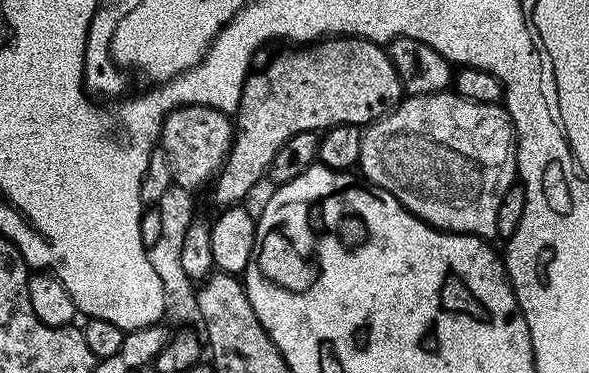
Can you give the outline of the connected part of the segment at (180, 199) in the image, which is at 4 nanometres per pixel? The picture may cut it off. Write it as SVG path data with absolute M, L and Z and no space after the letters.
M172 184L161 196L157 203L157 209L161 216L161 236L157 238L157 243L148 247L150 263L153 272L161 279L162 292L164 293L165 308L164 317L179 322L175 324L187 324L189 320L197 322L200 318L200 308L197 304L198 294L193 279L186 275L185 268L182 267L182 245L185 244L185 235L188 232L189 224L195 219L193 212L192 193L180 186Z

